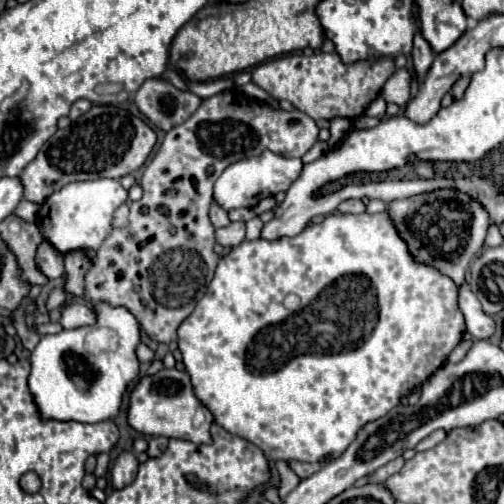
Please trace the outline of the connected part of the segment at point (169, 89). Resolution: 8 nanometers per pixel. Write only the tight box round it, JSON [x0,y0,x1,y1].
[135,79,201,131]

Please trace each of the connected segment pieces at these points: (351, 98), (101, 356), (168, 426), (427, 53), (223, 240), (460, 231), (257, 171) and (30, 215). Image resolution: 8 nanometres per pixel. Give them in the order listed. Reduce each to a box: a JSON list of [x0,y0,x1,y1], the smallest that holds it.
[[251,53,395,121],[29,301,141,421],[129,369,213,443],[413,33,435,79],[215,223,245,247],[387,189,491,285],[213,151,303,211],[15,201,39,223]]

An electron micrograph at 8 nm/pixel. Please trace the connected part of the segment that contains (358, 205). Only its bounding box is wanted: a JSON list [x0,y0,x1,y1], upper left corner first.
[337,199,365,213]

